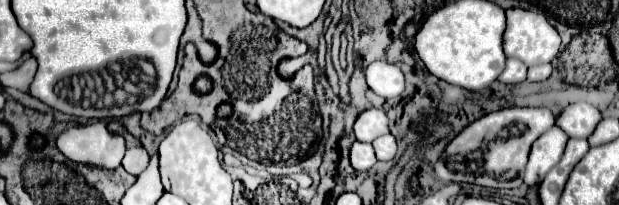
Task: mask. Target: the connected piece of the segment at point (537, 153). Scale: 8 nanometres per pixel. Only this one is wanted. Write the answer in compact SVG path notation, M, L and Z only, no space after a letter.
M554 126L534 142L530 150L526 174L524 174L526 186L536 186L544 180L544 176L560 162L566 150L566 142L568 142L568 136L558 126Z

